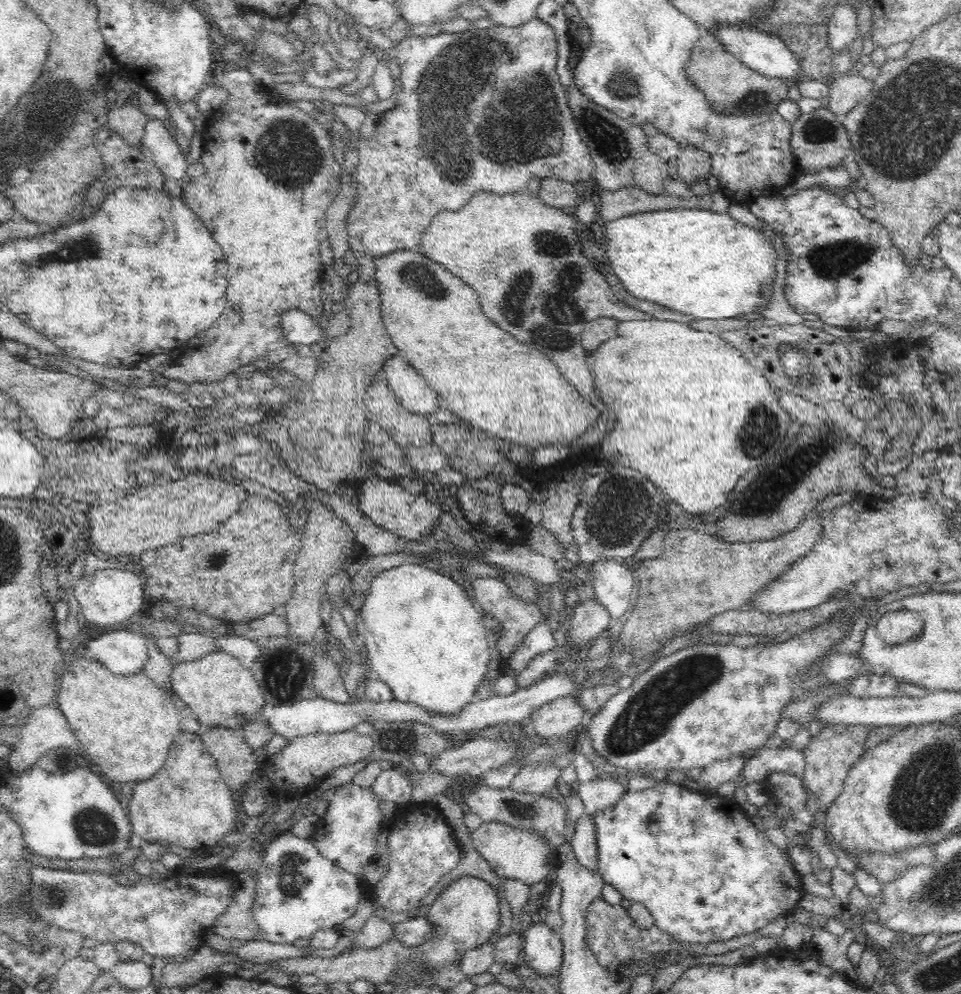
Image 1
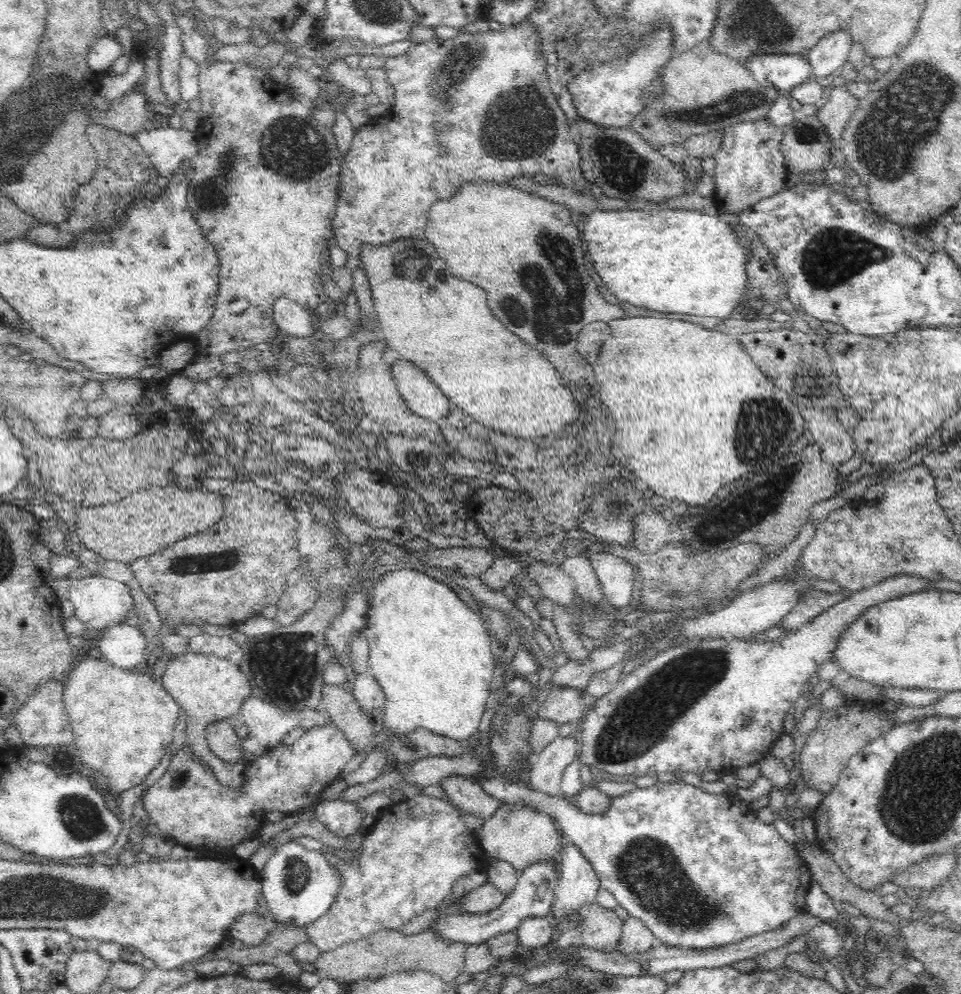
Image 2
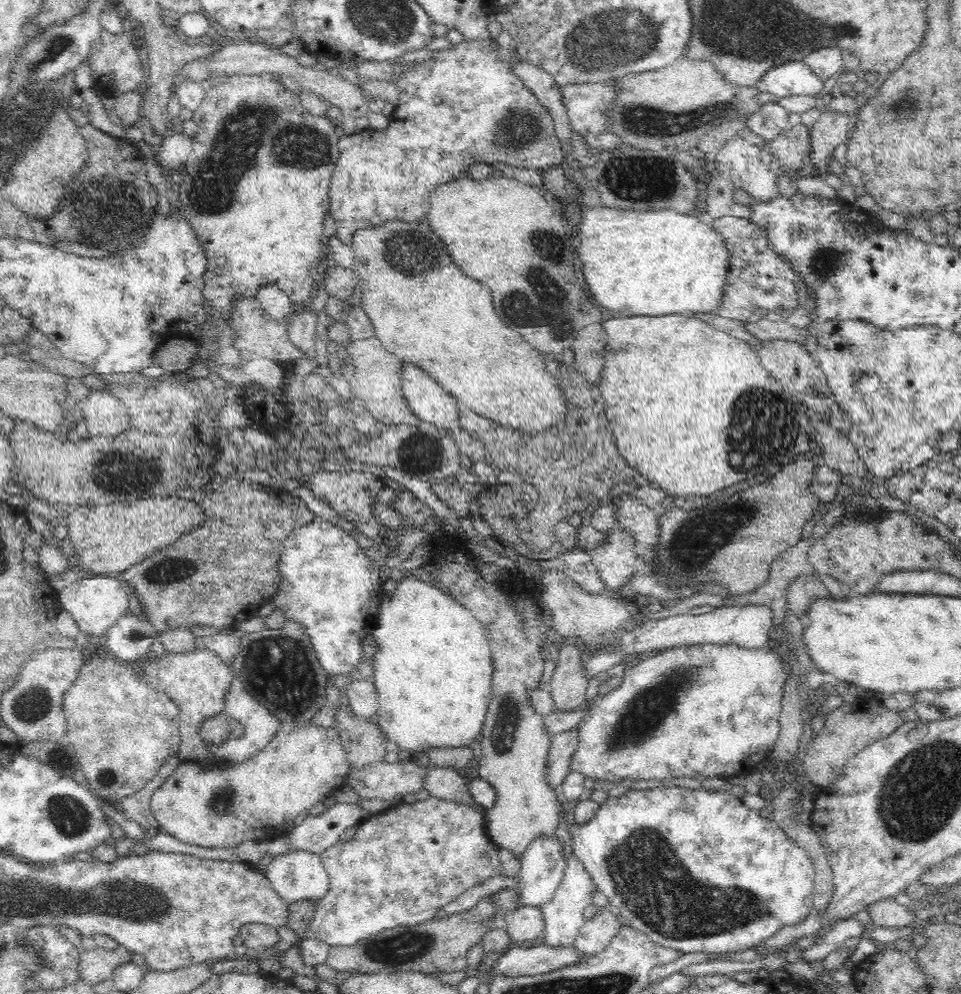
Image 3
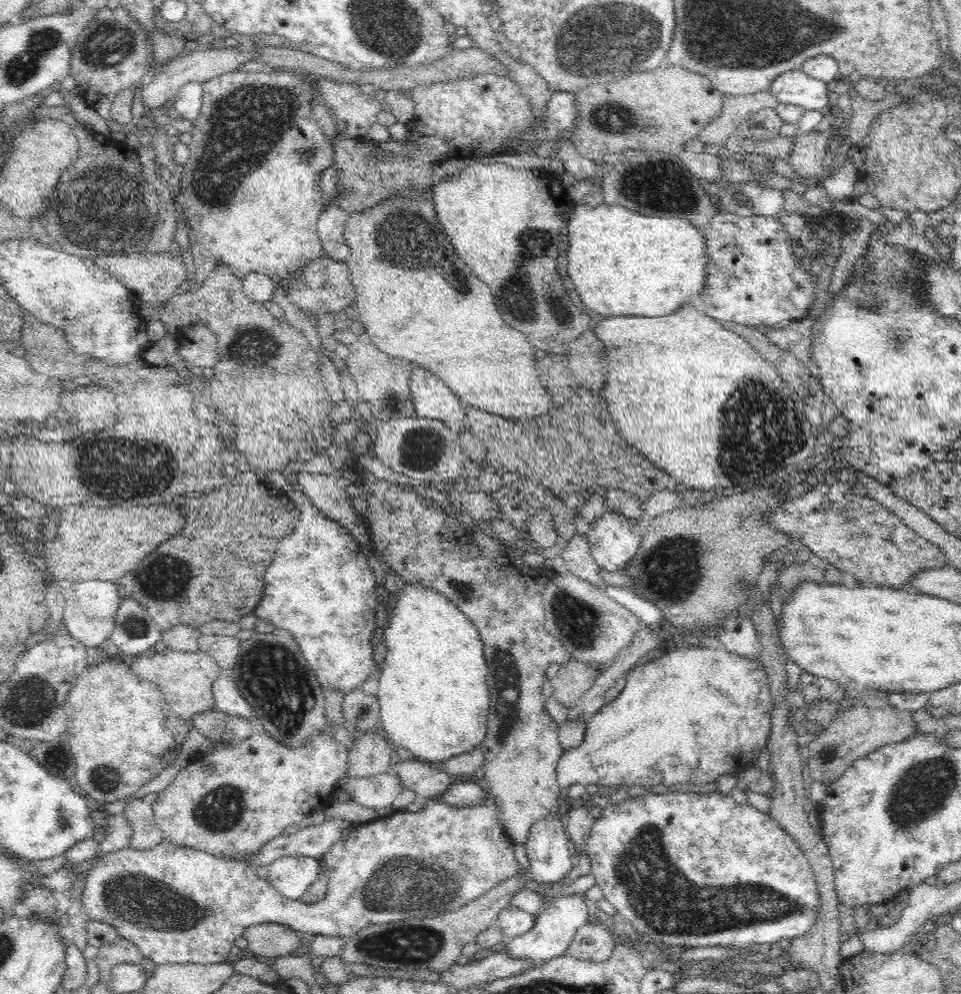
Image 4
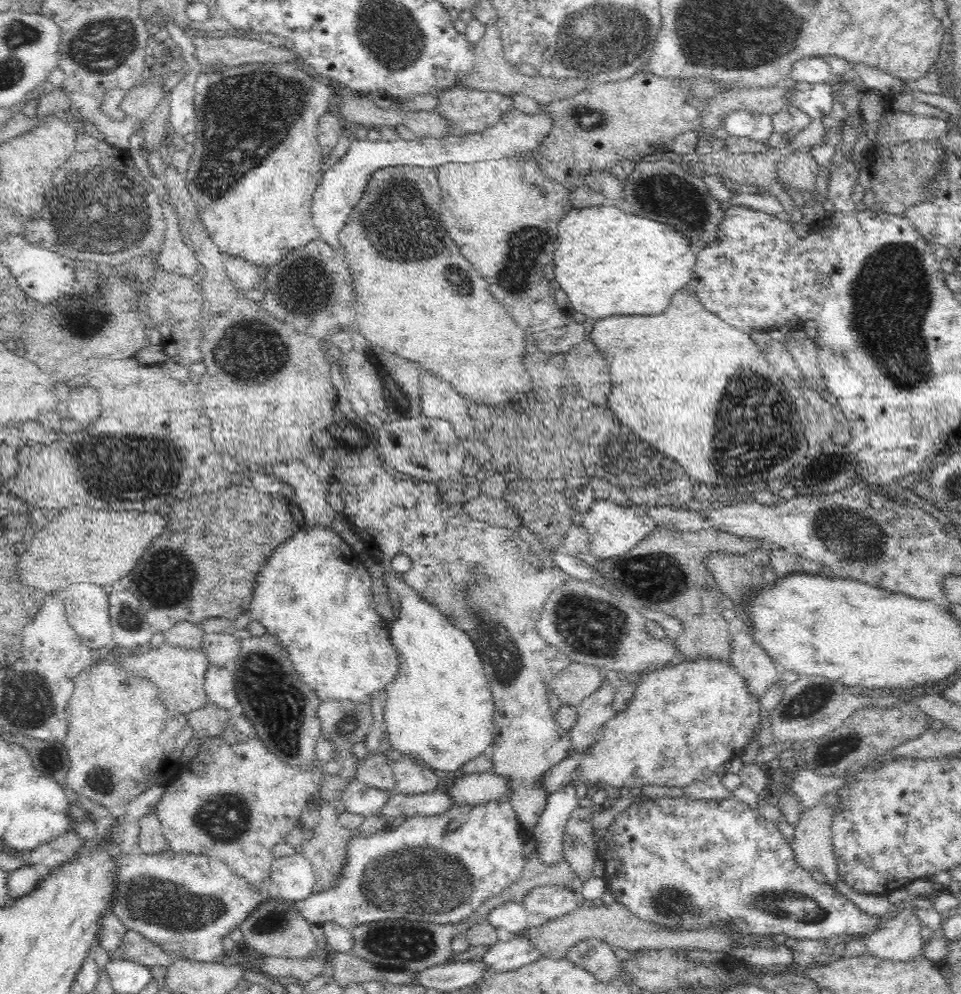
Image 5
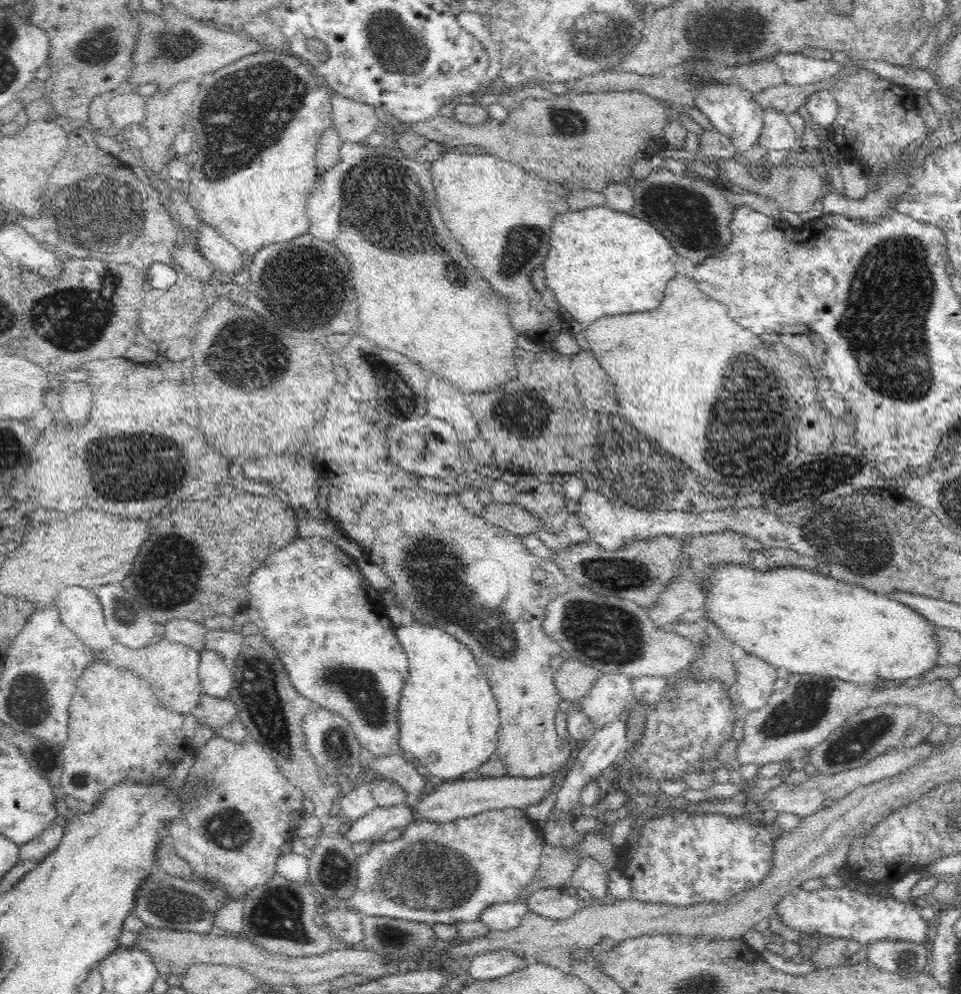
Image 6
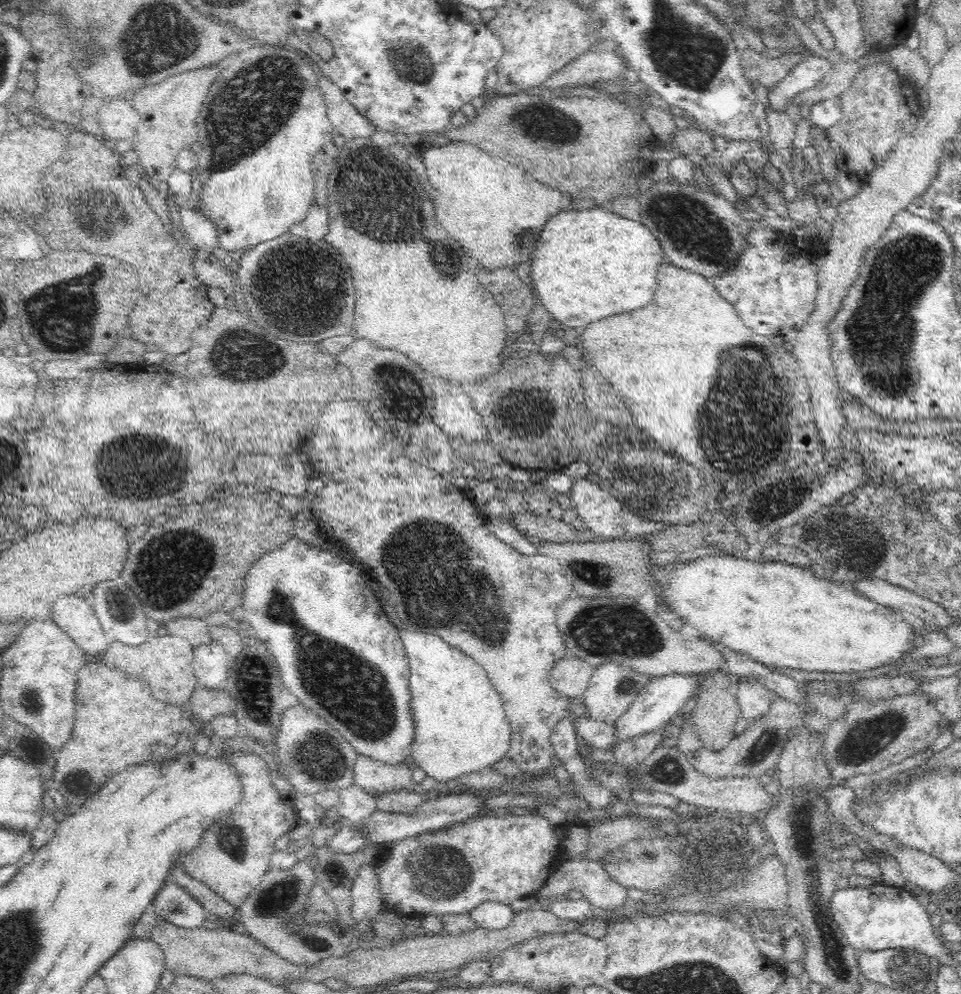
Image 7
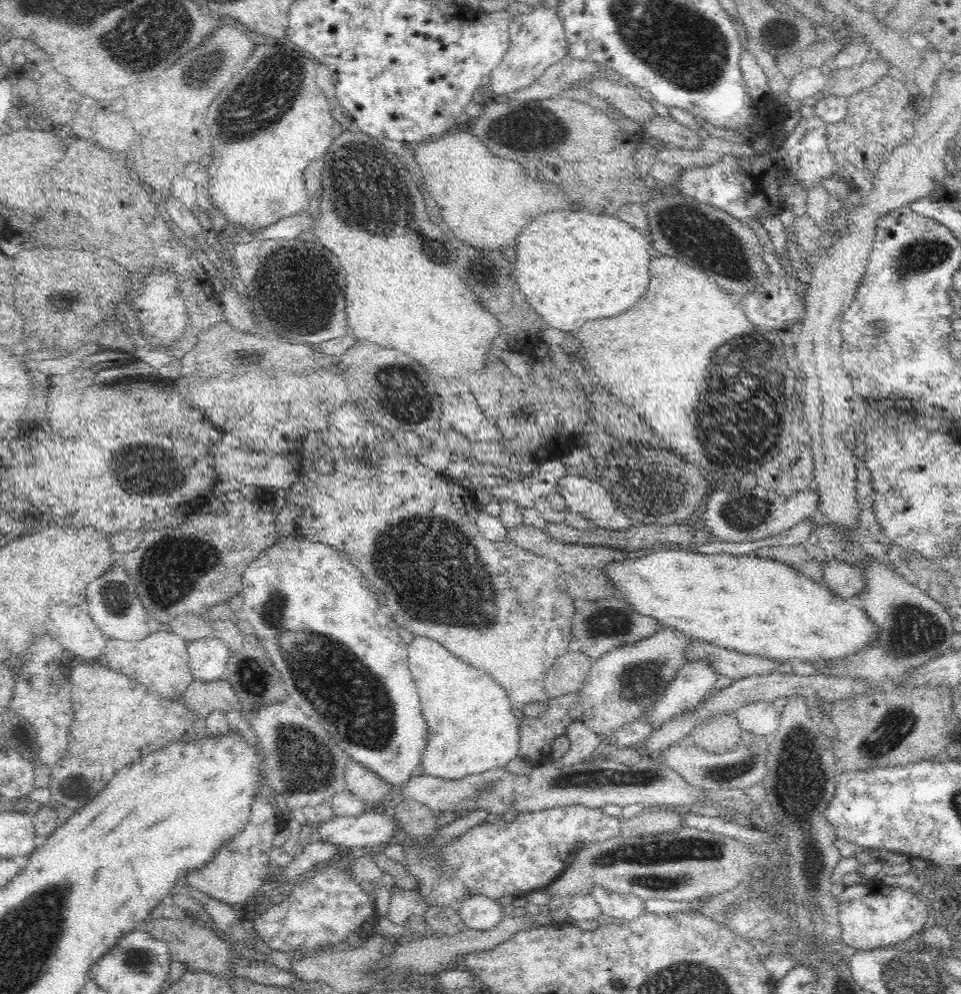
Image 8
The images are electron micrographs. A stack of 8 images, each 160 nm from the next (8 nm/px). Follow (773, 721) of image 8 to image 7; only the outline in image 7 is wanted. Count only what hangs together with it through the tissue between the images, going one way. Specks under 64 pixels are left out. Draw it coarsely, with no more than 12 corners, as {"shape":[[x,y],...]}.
{"shape":[[754,679],[740,682],[737,701],[742,718],[762,718],[772,700]]}

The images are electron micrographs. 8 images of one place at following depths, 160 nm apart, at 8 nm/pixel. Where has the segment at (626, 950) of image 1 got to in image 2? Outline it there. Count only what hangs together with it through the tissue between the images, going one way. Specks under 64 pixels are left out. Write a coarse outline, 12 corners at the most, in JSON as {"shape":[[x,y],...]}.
{"shape":[[594,902],[586,909],[582,945],[620,946],[624,922]]}

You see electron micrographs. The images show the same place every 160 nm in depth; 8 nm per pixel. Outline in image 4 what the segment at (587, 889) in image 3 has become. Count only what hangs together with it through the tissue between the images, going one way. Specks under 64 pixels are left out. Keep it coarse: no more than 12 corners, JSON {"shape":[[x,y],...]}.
{"shape":[[584,894],[553,899],[503,945],[514,960],[565,955],[588,924]]}

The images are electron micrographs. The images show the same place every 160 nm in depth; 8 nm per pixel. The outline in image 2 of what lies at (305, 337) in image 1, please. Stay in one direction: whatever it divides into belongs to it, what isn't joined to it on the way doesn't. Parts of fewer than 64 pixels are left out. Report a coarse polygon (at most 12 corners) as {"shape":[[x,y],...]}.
{"shape":[[295,300],[273,304],[273,321],[283,334],[310,338],[310,313]]}

